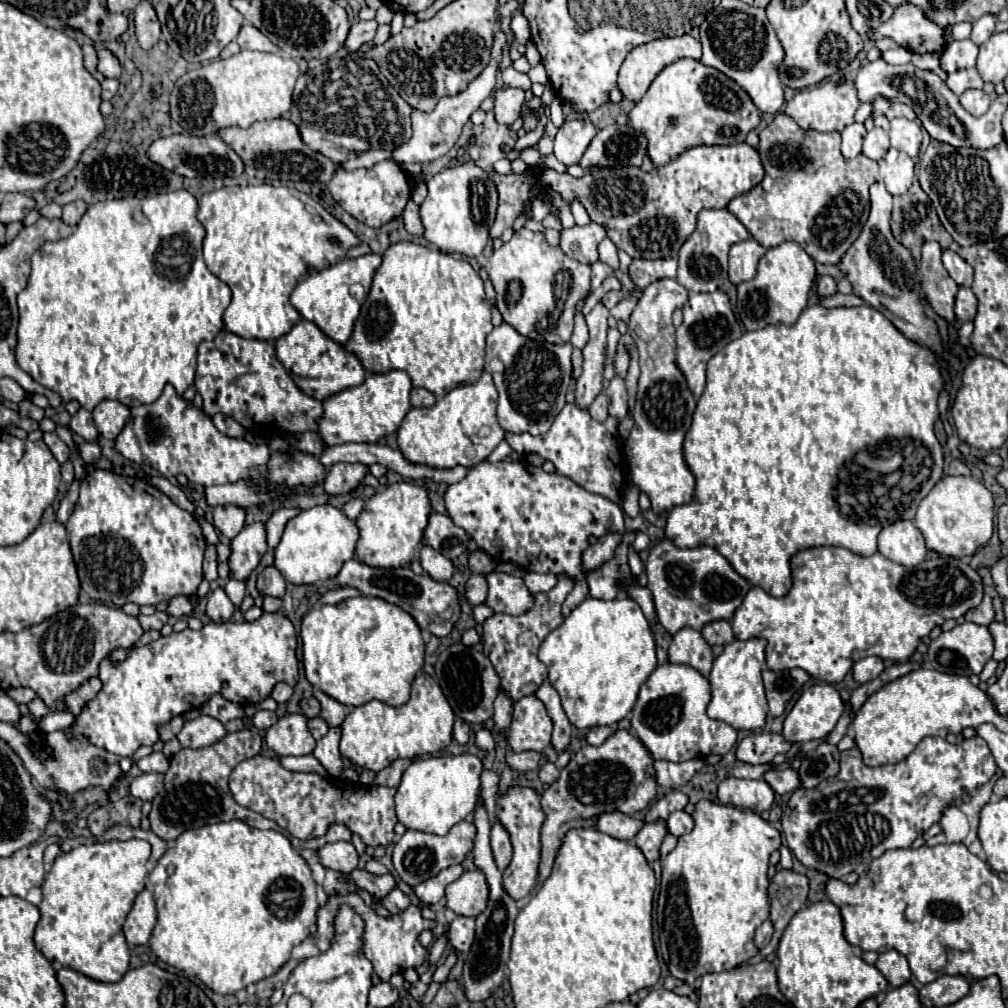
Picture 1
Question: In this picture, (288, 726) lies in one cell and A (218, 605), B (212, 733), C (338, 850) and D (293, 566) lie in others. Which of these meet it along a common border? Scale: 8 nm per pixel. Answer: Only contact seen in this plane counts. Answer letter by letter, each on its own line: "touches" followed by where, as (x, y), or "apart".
A: apart
B: apart
C: apart
D: apart

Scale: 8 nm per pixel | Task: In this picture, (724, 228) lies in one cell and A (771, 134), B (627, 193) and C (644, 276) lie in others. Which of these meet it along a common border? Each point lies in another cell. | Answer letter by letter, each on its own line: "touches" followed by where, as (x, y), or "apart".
A: touches (739, 221)
B: touches (696, 225)
C: touches (676, 269)

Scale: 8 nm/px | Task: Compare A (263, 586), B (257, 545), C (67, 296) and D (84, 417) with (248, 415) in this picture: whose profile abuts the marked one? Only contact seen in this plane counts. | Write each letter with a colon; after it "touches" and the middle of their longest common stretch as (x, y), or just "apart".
A: apart
B: apart
C: touches (196, 352)
D: apart

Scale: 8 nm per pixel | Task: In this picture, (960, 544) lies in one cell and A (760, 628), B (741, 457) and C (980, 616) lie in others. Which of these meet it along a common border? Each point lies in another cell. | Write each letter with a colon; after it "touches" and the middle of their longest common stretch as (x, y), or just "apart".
A: touches (951, 557)
B: touches (926, 495)
C: apart

